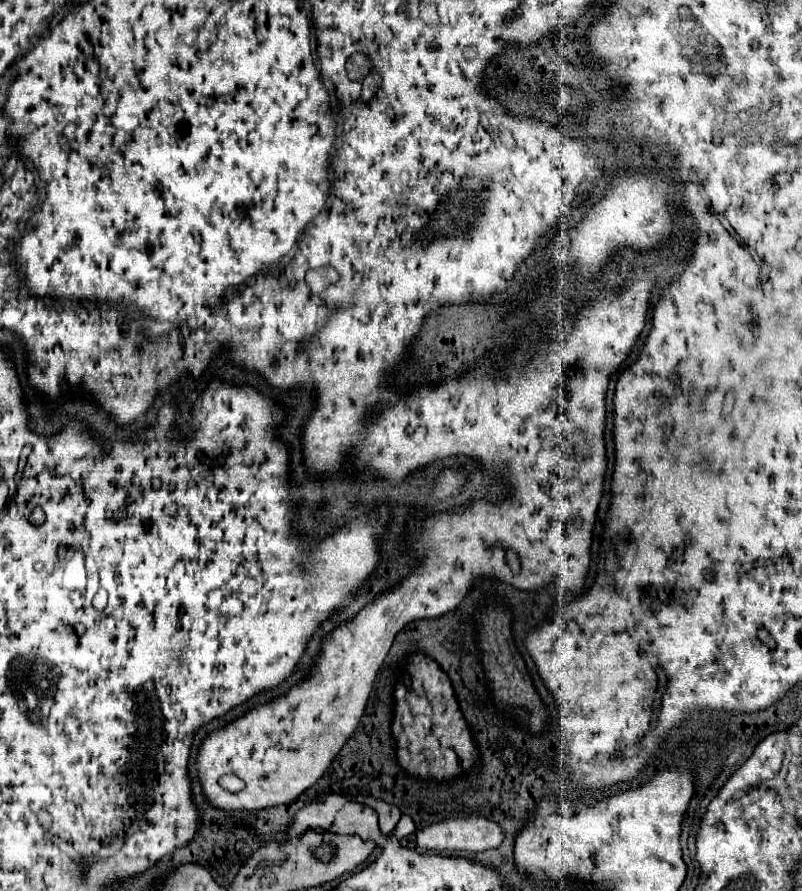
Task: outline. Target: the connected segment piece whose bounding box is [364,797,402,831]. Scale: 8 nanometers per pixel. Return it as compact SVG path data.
M364 797L364 803L370 805L378 817L380 817L380 827L390 827L390 831L396 827L398 819L400 819L400 809L396 805L390 805L386 801L380 801L380 799L374 799L374 797Z

